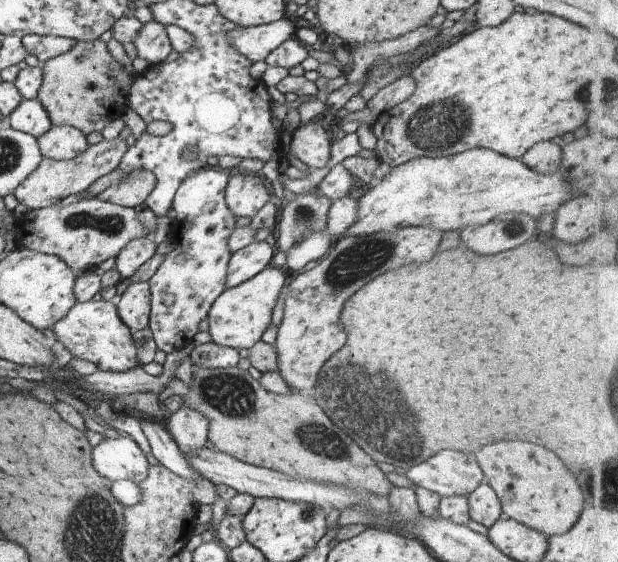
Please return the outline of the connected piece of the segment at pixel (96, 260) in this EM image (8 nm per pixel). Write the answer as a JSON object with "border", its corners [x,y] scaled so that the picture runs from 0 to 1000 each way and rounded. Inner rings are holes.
{"border":[[[155,351],[136,352],[126,361],[45,375],[26,393],[29,436],[71,452],[91,454],[121,489],[149,482],[191,450],[217,425],[241,422],[236,400],[225,391],[215,370],[165,359]]]}

